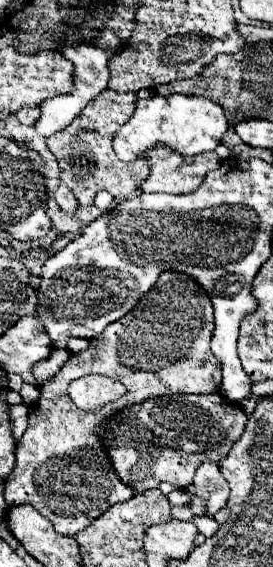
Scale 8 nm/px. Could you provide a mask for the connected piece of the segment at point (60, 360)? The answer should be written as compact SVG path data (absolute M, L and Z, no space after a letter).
M52 350L52 354L46 360L40 360L38 364L34 364L32 374L36 376L36 386L42 388L44 384L48 384L48 380L56 376L56 372L66 364L68 358L70 358L68 350Z

